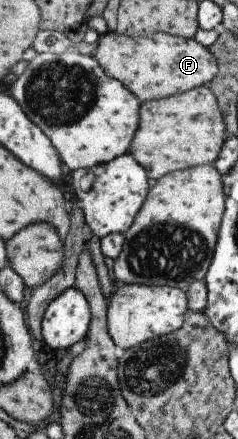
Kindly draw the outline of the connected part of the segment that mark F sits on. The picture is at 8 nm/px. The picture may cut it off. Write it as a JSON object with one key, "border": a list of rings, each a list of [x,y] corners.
{"border":[[[106,31],[100,34],[93,51],[95,61],[104,74],[124,85],[140,102],[167,98],[191,88],[206,85],[216,76],[215,58],[207,47],[193,38],[168,33],[154,33],[144,37],[129,37]]]}

